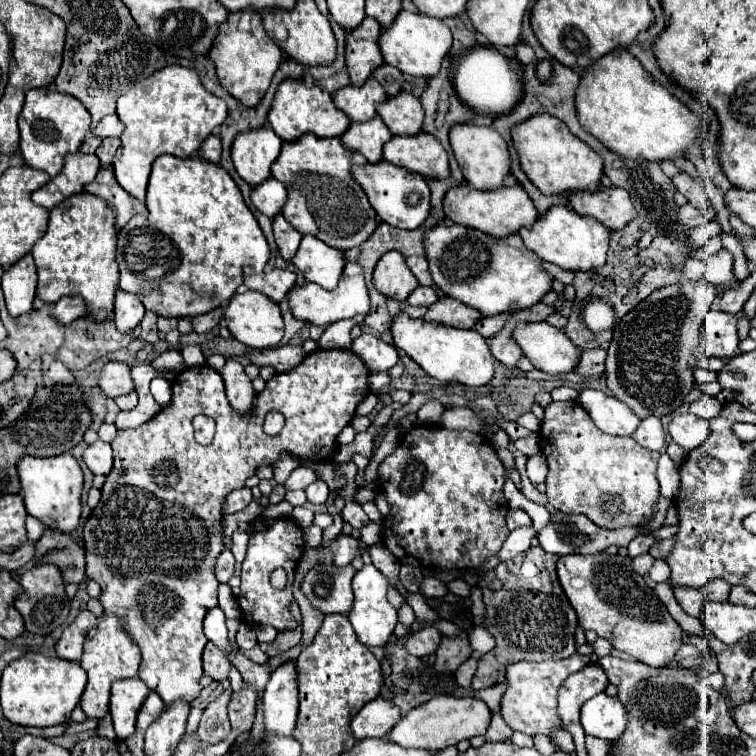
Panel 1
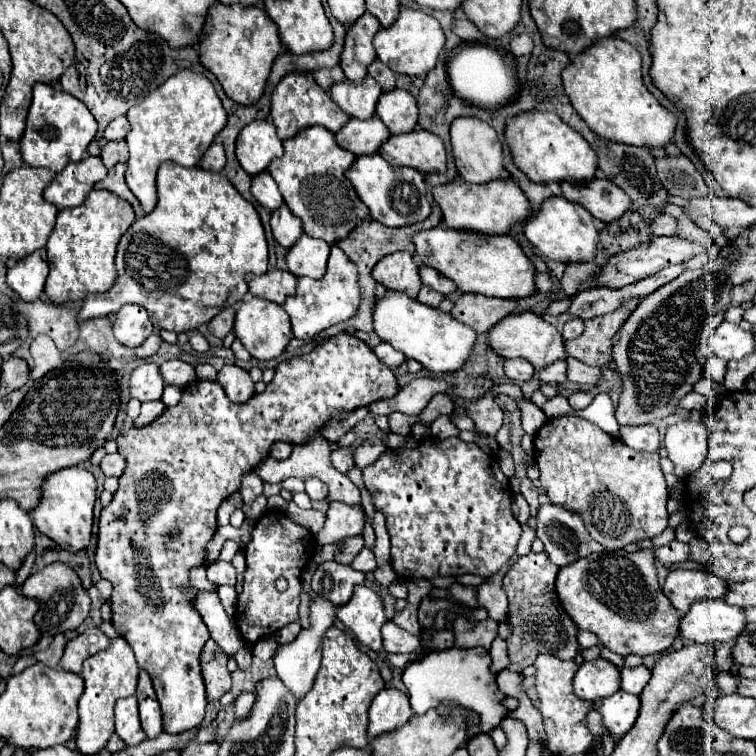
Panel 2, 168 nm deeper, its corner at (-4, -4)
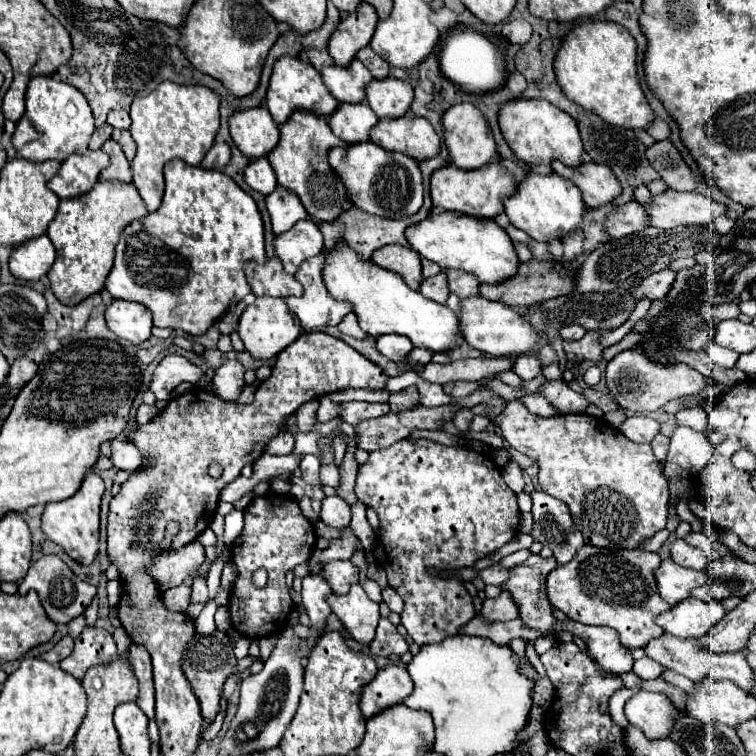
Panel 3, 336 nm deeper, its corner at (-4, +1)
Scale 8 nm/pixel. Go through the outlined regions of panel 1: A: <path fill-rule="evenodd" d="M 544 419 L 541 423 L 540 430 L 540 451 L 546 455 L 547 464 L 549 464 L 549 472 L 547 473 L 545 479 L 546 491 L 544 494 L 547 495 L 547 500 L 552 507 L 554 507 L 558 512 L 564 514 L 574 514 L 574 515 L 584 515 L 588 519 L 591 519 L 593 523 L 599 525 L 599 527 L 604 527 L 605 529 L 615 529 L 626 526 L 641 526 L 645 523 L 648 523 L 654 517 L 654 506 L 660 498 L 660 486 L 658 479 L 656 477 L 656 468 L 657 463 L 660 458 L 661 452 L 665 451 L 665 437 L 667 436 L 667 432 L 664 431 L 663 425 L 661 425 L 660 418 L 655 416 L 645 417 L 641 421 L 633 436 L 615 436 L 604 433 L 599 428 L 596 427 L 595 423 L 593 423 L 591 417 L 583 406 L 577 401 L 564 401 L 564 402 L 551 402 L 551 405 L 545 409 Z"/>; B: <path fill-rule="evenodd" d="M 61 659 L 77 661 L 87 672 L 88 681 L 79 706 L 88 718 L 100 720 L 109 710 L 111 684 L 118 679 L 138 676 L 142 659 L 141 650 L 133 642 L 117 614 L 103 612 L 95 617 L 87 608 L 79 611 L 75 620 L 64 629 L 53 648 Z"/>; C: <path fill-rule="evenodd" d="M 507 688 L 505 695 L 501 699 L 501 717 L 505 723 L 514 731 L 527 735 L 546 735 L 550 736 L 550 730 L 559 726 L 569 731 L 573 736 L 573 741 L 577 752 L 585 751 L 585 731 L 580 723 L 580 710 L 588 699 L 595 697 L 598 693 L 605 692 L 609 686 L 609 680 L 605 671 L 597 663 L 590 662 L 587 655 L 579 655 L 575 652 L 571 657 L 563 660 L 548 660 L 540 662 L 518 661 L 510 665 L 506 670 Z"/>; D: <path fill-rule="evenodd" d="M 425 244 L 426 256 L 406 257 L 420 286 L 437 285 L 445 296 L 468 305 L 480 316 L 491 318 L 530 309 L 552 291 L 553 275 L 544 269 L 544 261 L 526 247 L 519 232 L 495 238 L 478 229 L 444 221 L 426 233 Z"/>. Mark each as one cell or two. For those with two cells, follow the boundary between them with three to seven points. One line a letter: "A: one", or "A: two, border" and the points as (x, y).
A: two, border (632, 437), (645, 448), (656, 450), (660, 453)
B: two, border (98, 617), (95, 625), (86, 633), (82, 654), (78, 662)
C: two, border (590, 663), (572, 673), (558, 687), (555, 713), (558, 716), (560, 725)
D: two, border (426, 256), (427, 267), (433, 284)

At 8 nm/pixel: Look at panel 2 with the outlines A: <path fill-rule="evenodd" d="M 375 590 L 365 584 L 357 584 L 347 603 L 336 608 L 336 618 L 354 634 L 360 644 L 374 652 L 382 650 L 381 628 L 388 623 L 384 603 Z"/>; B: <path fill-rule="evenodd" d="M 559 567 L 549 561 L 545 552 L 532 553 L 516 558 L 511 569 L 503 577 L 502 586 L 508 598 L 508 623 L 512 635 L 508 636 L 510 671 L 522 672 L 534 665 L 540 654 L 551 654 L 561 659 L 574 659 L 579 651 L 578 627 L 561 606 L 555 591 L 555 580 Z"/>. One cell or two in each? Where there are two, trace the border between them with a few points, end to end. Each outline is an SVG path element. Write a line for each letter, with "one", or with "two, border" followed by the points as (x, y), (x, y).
A: one
B: one

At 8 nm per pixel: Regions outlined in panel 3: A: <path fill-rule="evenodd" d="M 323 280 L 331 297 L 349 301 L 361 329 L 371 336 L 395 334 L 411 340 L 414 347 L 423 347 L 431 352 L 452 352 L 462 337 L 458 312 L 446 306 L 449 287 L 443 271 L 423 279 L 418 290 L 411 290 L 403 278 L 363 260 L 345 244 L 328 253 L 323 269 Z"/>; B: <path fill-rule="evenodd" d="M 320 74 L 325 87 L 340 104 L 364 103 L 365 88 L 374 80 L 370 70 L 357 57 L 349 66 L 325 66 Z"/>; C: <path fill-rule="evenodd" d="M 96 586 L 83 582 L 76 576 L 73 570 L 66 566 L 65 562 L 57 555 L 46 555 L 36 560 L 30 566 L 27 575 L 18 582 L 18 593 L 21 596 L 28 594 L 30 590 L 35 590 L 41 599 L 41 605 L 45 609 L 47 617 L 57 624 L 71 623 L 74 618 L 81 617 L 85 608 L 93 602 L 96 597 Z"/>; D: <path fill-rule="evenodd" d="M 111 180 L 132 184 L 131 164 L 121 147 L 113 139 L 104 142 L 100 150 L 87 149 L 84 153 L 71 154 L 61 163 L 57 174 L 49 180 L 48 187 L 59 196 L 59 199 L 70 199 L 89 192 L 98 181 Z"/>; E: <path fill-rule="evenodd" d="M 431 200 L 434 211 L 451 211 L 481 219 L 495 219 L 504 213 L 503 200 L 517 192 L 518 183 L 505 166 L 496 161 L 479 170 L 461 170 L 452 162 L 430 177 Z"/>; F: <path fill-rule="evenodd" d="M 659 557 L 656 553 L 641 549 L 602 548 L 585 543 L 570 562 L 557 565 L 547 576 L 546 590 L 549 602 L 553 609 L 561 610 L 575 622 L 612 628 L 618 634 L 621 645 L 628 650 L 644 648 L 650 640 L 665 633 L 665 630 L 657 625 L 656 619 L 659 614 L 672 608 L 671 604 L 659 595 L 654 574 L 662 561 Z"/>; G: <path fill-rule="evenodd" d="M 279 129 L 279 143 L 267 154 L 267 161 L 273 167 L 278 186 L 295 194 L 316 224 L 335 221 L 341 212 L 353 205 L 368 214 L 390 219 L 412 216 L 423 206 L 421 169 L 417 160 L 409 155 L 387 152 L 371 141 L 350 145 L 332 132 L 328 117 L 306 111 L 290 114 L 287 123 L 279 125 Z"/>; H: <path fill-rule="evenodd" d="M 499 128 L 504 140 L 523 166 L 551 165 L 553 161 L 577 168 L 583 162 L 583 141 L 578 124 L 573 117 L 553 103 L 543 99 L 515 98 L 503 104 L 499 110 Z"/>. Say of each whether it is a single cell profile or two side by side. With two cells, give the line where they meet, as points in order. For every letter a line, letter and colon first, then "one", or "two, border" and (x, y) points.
A: two, border (417, 290), (426, 297), (444, 304)
B: one
C: one
D: two, border (100, 149), (109, 158), (109, 163), (98, 174), (98, 180)
E: one
F: one
G: two, border (349, 145), (334, 147), (327, 154), (327, 161), (342, 180), (353, 204)
H: one

